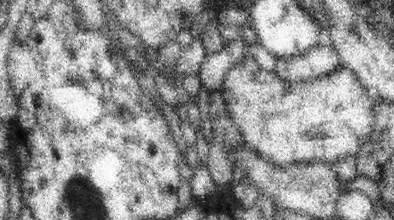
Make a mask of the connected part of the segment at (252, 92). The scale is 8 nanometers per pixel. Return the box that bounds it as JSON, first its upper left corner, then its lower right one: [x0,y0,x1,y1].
[223,56,377,167]

